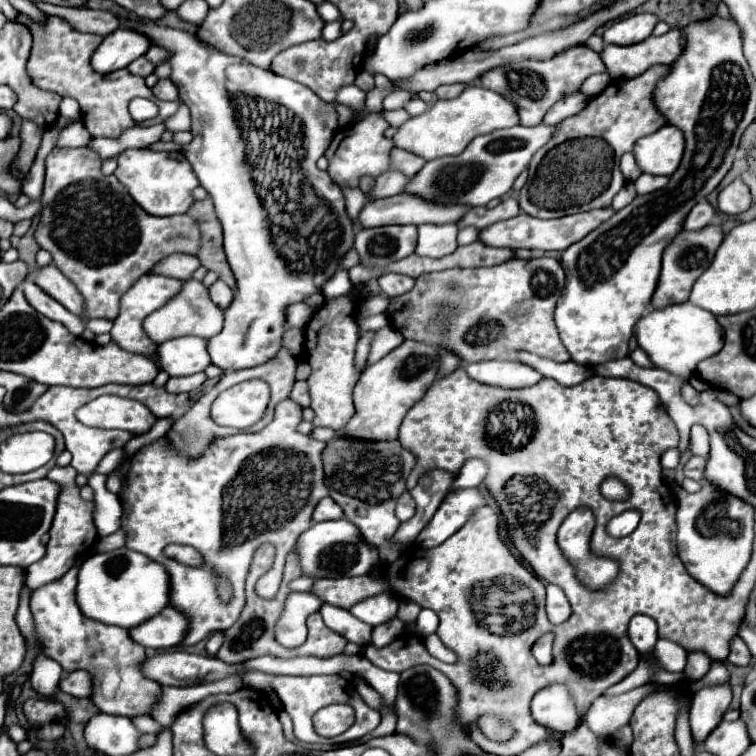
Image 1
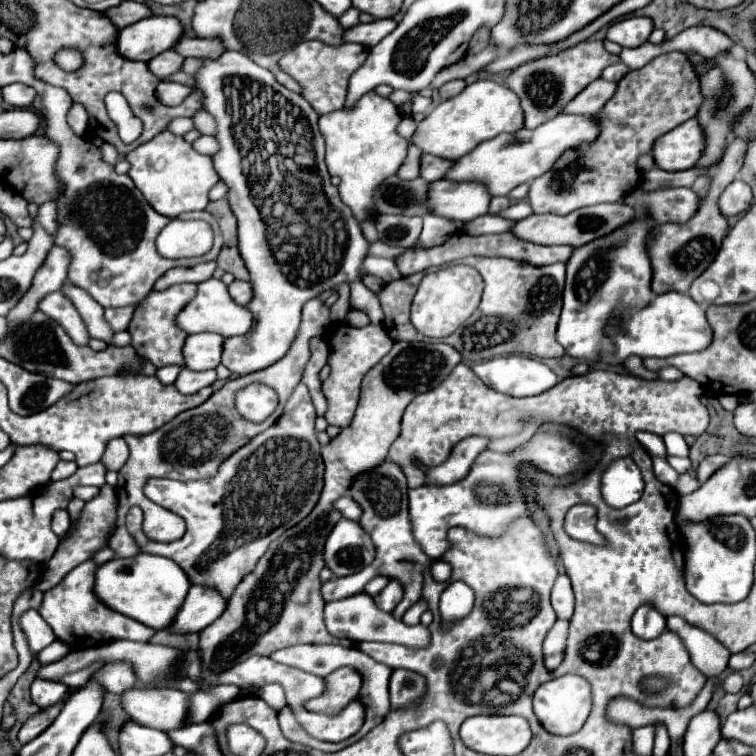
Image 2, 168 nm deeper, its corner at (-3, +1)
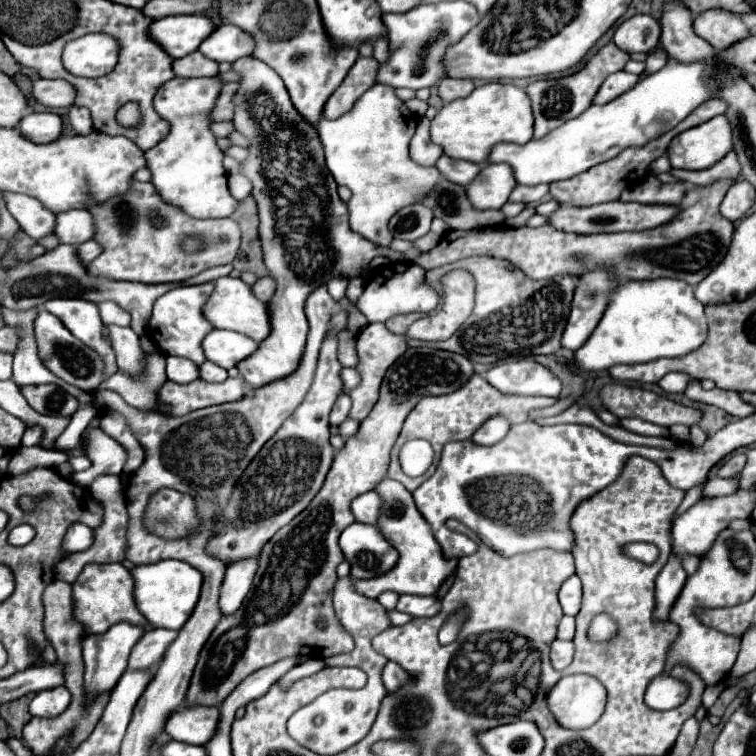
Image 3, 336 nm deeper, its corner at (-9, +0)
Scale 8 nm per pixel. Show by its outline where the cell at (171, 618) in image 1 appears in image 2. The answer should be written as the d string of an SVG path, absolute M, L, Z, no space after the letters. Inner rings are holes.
M193 584L175 620L165 628L171 634L197 634L217 620L227 608L227 600L211 588Z

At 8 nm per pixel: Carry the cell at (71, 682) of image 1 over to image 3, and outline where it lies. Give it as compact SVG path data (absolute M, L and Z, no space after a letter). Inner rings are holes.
M151 629L147 631L139 641L137 645L133 647L131 651L131 657L129 657L129 669L147 669L147 667L155 667L165 649L169 647L169 643L177 637L177 631L173 629Z

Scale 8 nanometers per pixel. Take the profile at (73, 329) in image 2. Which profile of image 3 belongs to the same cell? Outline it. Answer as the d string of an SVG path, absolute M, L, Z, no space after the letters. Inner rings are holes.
M57 297L49 299L43 307L55 317L59 317L77 339L81 339L85 345L95 349L105 359L107 377L117 371L115 353L113 347L109 347L109 339L103 335L103 321L99 317L99 309L95 303L85 299Z

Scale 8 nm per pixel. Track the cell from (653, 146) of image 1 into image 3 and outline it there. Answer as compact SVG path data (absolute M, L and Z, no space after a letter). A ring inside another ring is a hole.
M725 115L713 117L707 123L679 133L667 155L675 169L709 169L733 149L733 135Z

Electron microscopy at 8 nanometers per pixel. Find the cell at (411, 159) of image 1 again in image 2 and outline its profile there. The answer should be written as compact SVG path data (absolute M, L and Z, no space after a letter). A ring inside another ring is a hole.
M423 154L421 158L421 178L425 182L435 182L441 180L445 176L445 172L451 168L453 162L443 160L439 156L431 156L431 154Z

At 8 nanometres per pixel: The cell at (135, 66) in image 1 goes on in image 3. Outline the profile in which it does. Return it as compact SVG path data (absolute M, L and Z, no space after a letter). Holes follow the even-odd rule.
M193 51L173 63L173 71L177 77L213 77L217 75L217 61L207 59L201 51Z

